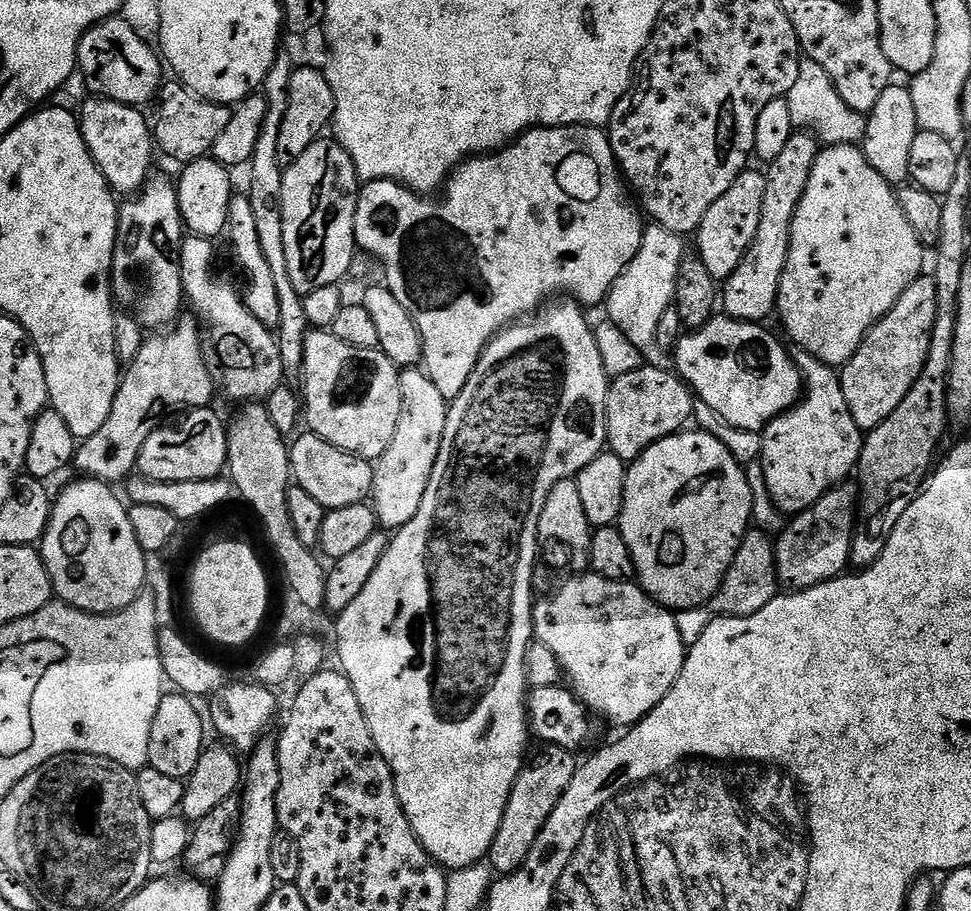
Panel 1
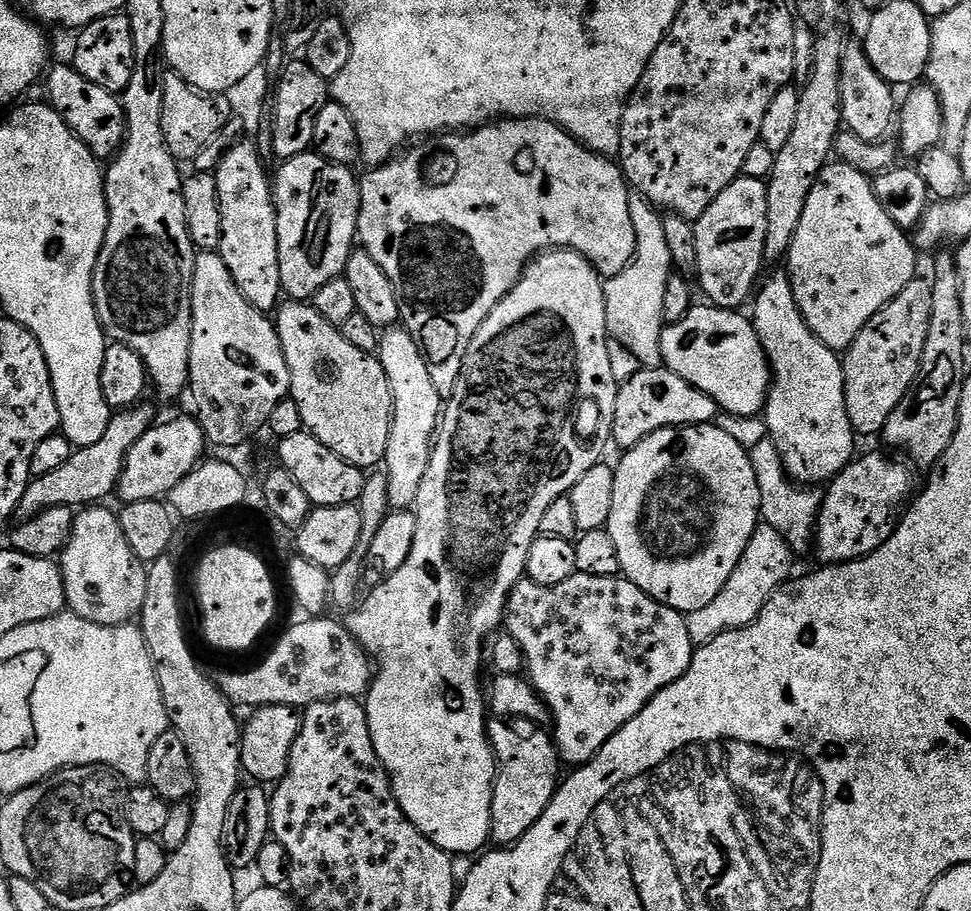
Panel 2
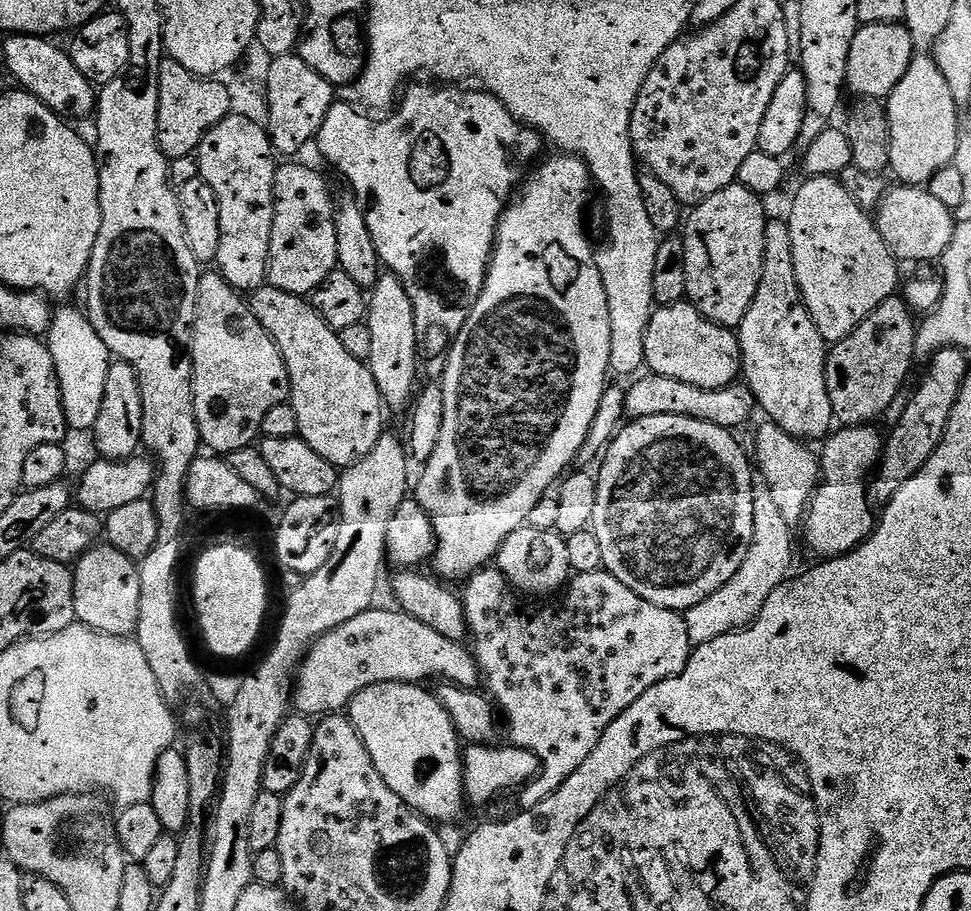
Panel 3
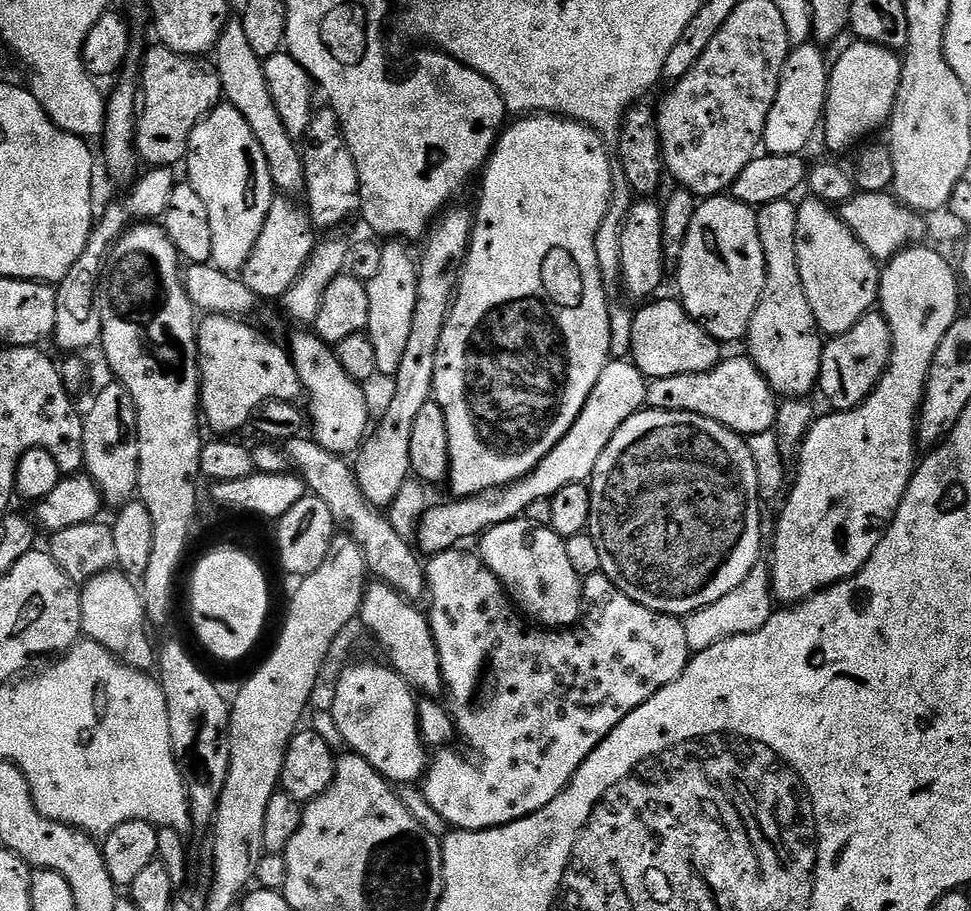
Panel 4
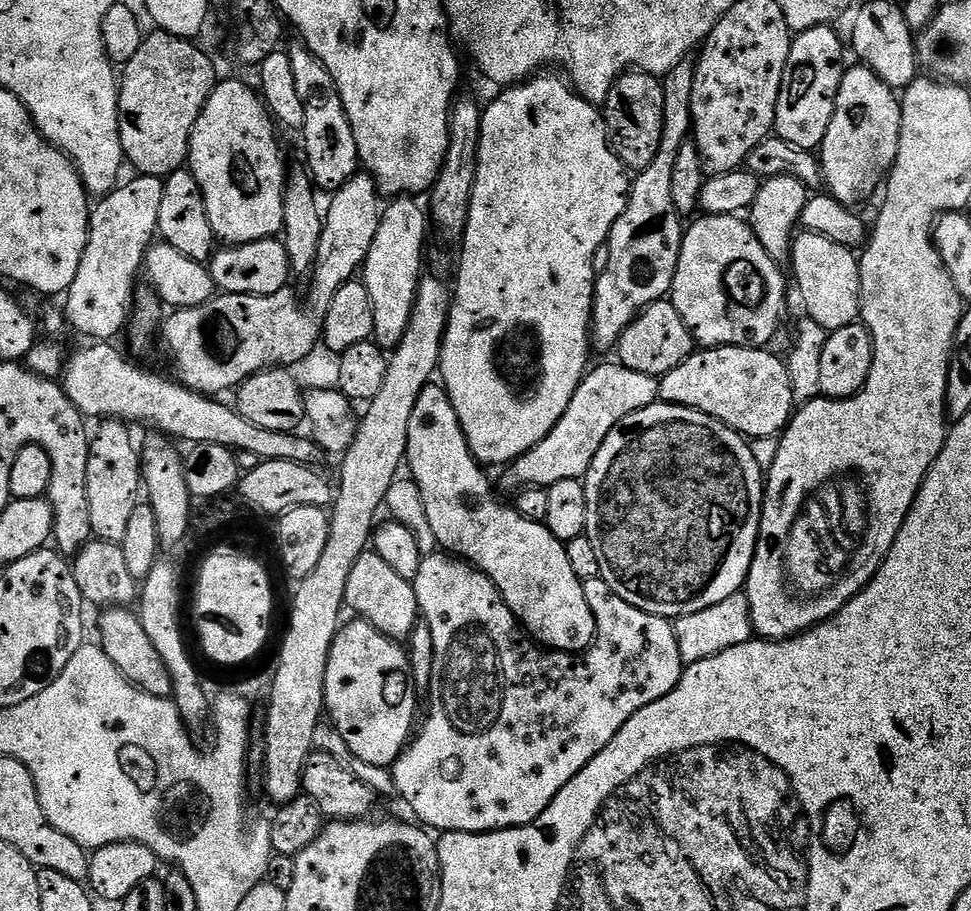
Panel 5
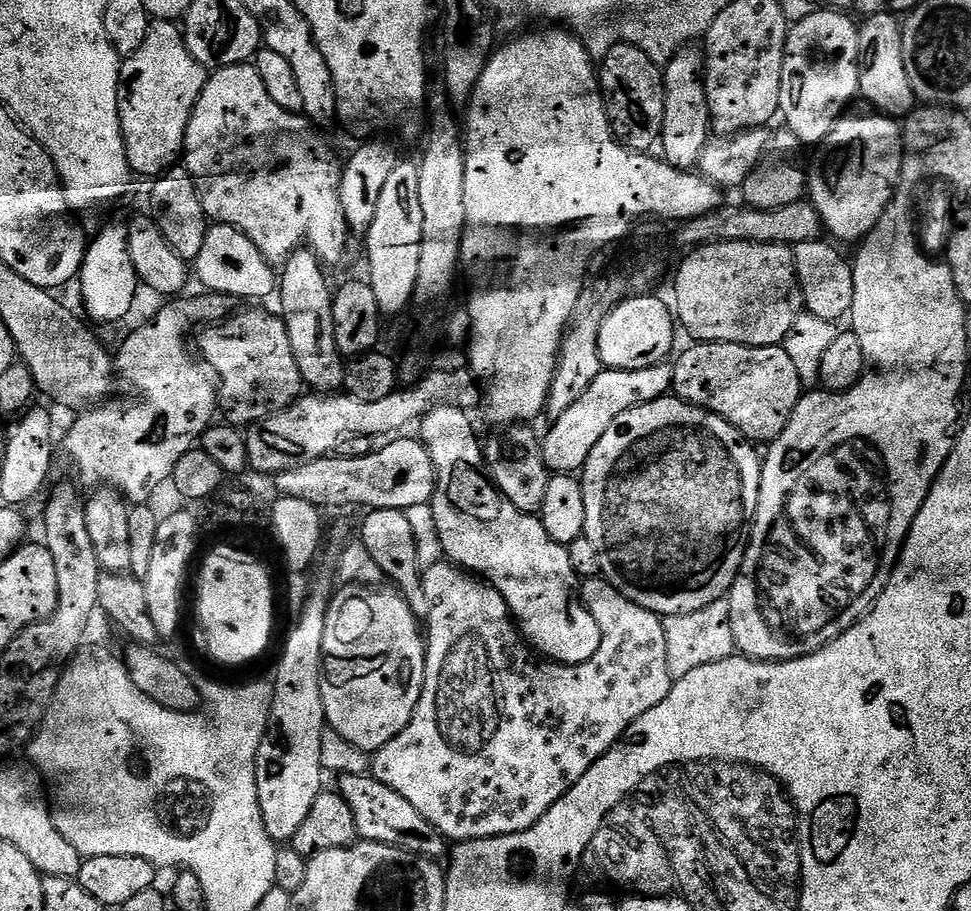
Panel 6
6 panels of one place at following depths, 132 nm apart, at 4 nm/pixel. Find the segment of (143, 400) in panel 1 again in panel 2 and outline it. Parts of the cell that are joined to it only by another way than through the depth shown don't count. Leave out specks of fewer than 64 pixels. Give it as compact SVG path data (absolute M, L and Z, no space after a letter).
M148 402L117 411L110 418L110 426L106 426L106 434L102 434L102 438L94 442L94 446L75 449L70 462L58 466L58 470L53 470L50 474L42 474L28 481L26 494L22 494L16 507L15 519L17 521L29 520L37 516L39 512L57 506L80 510L85 506L96 506L107 501L104 499L108 495L110 497L113 495L134 442L138 442L138 438L142 438L146 430L153 428L154 421L157 419L155 416L156 412L148 405Z

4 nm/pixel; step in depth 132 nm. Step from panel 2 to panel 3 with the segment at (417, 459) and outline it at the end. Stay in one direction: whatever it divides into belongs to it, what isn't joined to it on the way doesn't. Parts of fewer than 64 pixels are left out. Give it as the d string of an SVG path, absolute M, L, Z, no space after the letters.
M384 274L377 279L370 292L366 323L370 330L370 358L366 363L374 374L374 382L378 382L380 395L391 411L393 408L394 411L400 412L404 407L405 411L417 391L418 353L414 306L410 306L410 298L396 276Z

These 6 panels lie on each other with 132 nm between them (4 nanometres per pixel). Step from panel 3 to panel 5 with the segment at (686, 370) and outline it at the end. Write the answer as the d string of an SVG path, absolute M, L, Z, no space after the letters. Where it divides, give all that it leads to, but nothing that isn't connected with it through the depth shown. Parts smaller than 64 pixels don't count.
M662 299L645 308L640 317L620 335L619 351L619 363L625 368L659 378L674 370L674 366L678 366L686 357L692 355L694 341L678 310L674 310L674 306L667 299Z

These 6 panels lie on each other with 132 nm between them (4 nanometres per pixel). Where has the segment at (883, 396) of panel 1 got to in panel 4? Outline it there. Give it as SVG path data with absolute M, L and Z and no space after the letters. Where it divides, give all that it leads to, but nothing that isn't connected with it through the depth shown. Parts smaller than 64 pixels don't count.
M879 310L868 312L846 334L833 336L825 343L820 367L819 391L824 391L831 407L838 412L848 412L858 407L876 388L884 376L892 357L892 331L884 313Z

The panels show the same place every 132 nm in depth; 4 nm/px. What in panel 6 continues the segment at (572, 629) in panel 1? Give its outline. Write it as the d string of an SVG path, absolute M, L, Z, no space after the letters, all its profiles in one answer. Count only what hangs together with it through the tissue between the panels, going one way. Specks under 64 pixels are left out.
M451 562L424 568L422 575L426 599L430 602L430 614L426 621L428 661L424 667L424 689L408 725L390 742L386 742L386 746L377 748L371 757L371 775L378 782L390 786L390 790L402 794L402 798L406 798L406 802L410 802L410 806L414 806L414 810L418 810L418 814L422 814L422 818L426 818L426 822L430 822L430 826L434 826L449 842L486 840L530 830L530 826L538 823L548 813L550 806L563 798L576 785L578 778L582 778L586 770L590 770L590 766L598 762L598 758L607 754L624 737L635 720L642 718L646 710L654 710L654 706L658 706L658 702L662 702L670 694L674 681L670 674L670 662L666 662L664 621L656 613L638 606L638 602L626 598L607 578L583 581L583 602L590 610L594 622L598 622L600 631L598 654L581 664L557 664L536 654L528 656L529 645L522 639L502 594L498 594L498 590L491 584L471 572L465 572L463 568L457 568Z

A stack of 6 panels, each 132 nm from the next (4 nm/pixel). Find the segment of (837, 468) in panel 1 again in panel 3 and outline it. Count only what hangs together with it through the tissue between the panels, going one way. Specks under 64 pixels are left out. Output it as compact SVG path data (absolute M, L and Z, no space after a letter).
M772 218L766 226L762 278L758 282L754 302L750 310L746 310L746 318L742 318L738 335L742 376L748 389L756 396L759 411L761 413L764 411L766 414L764 416L769 421L776 423L786 434L795 436L799 441L823 441L834 428L832 403L826 386L830 348L825 344L822 334L818 334L818 326L814 326L806 310L806 302L798 290L798 278L794 274L794 245L790 243L787 219Z

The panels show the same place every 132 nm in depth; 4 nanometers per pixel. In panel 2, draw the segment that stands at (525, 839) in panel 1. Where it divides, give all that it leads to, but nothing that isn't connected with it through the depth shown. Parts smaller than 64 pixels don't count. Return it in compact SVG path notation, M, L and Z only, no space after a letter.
M504 718L488 721L488 741L496 756L496 780L492 784L490 806L490 840L493 845L511 846L518 843L526 830L530 830L530 826L534 826L534 822L546 814L546 806L550 806L554 798L561 779L562 761L553 733L544 730L528 722L519 724Z

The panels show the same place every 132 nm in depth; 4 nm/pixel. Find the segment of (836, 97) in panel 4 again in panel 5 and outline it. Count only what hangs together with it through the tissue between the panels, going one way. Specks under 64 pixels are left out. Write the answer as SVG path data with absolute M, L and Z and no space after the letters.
M855 67L845 71L834 106L834 118L830 118L830 130L826 130L826 138L818 149L827 195L849 206L860 206L856 204L885 183L900 149L902 126L901 101L894 89L886 86L874 70Z

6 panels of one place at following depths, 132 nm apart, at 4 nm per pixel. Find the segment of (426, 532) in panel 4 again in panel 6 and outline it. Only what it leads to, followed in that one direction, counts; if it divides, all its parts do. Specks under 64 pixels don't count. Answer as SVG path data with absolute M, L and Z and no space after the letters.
M665 362L655 364L646 370L634 370L633 372L613 372L605 370L594 378L590 384L590 390L582 394L566 414L557 417L552 429L543 433L544 461L552 474L576 474L581 471L590 458L590 450L598 446L598 438L610 430L610 422L618 418L618 414L626 414L634 406L649 404L655 400L661 400L663 396L672 392L673 365Z

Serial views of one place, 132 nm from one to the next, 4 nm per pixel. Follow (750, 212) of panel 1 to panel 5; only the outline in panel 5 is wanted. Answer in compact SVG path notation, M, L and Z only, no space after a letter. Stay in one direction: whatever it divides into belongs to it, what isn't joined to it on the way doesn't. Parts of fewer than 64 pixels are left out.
M701 215L701 220L693 219L687 225L684 233L684 241L682 242L682 250L678 258L678 270L674 274L674 282L670 293L670 302L674 306L674 310L678 310L678 314L682 318L682 322L686 322L686 326L690 330L693 341L701 349L706 348L725 348L726 346L738 346L739 348L762 348L771 345L771 340L775 338L776 331L780 328L780 319L784 316L784 307L788 304L788 288L790 292L790 284L784 281L785 269L781 265L774 262L774 258L770 258L770 254L766 254L766 250L762 246L762 242L758 242L758 238L752 232L752 225L747 219L741 218L739 215L734 216L710 216Z

